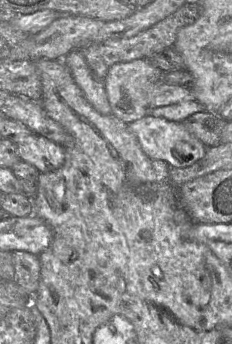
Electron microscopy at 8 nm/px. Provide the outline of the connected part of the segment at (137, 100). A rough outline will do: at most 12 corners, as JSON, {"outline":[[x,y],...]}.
{"outline":[[148,59],[111,66],[104,86],[126,124],[150,111],[163,72]]}

